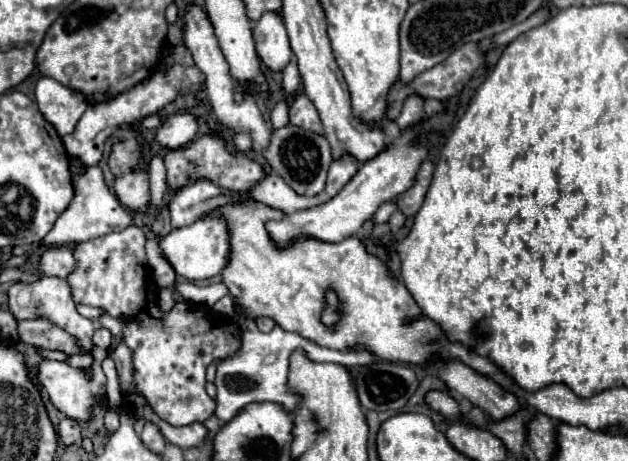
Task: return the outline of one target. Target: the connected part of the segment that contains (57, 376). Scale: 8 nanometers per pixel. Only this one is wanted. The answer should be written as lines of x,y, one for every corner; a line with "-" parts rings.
40,361
38,365
38,381
44,387
44,391
48,393
50,403
66,413
70,419
90,419
90,411
94,409
94,405
100,401
100,397
104,395
104,385
106,385
106,375
100,367
100,363
96,361
96,373
92,375
92,379
86,379
82,375
80,369
70,367
68,363
60,363
60,361

